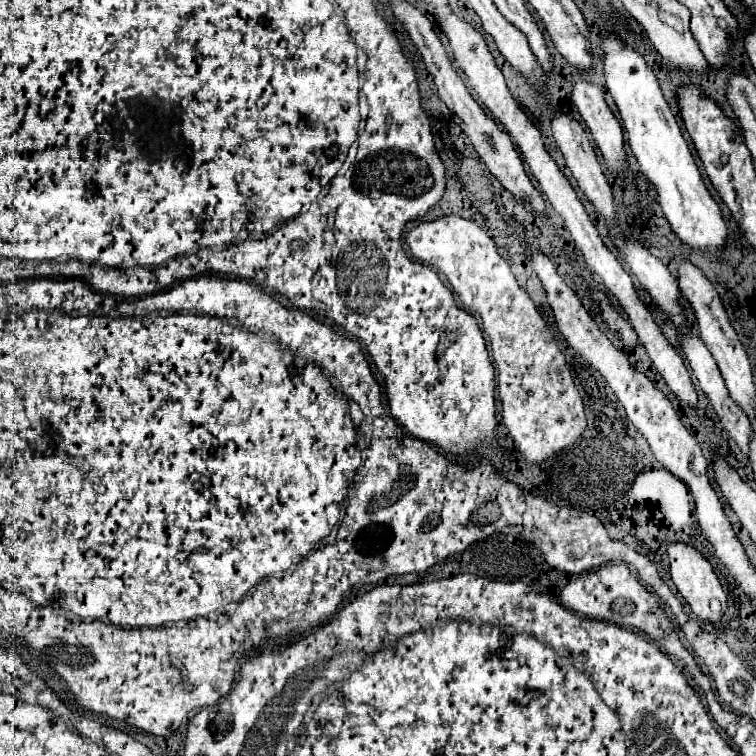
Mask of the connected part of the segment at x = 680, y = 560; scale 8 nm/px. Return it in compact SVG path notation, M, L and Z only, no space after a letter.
M682 542L668 546L668 560L670 560L672 582L676 590L682 594L682 598L688 602L692 612L704 622L714 622L722 618L722 614L726 612L726 594L710 562L692 544L682 544Z

